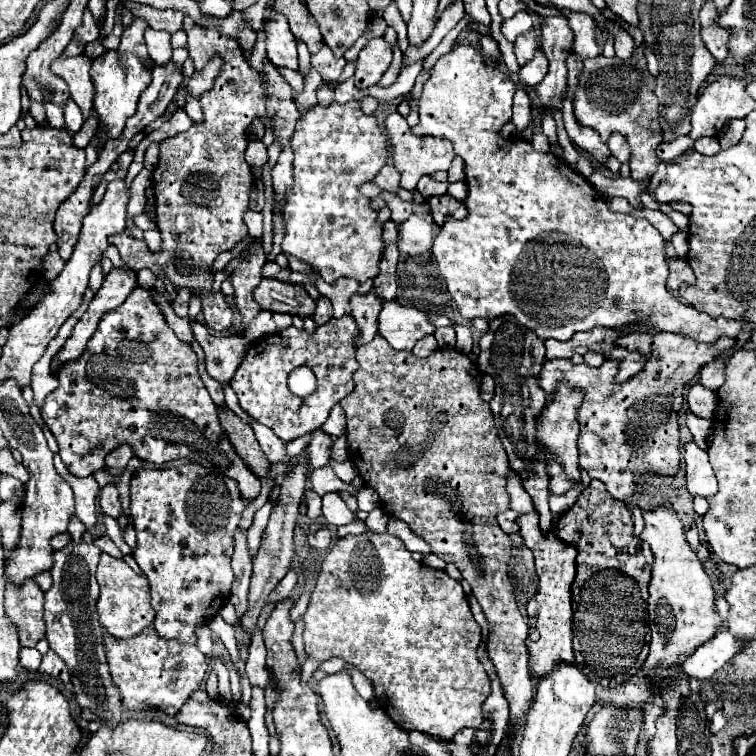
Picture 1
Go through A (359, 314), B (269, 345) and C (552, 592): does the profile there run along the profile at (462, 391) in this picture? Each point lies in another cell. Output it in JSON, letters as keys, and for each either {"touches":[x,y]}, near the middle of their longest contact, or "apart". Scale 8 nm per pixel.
{"A":{"touches":[367,342]},"B":{"touches":[352,376]},"C":{"touches":[527,647]}}

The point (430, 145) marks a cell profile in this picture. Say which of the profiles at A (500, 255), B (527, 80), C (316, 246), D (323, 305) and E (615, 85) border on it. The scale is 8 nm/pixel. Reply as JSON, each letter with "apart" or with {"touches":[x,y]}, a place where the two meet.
{"A":{"touches":[436,136]},"B":"apart","C":{"touches":[389,141]},"D":"apart","E":"apart"}

